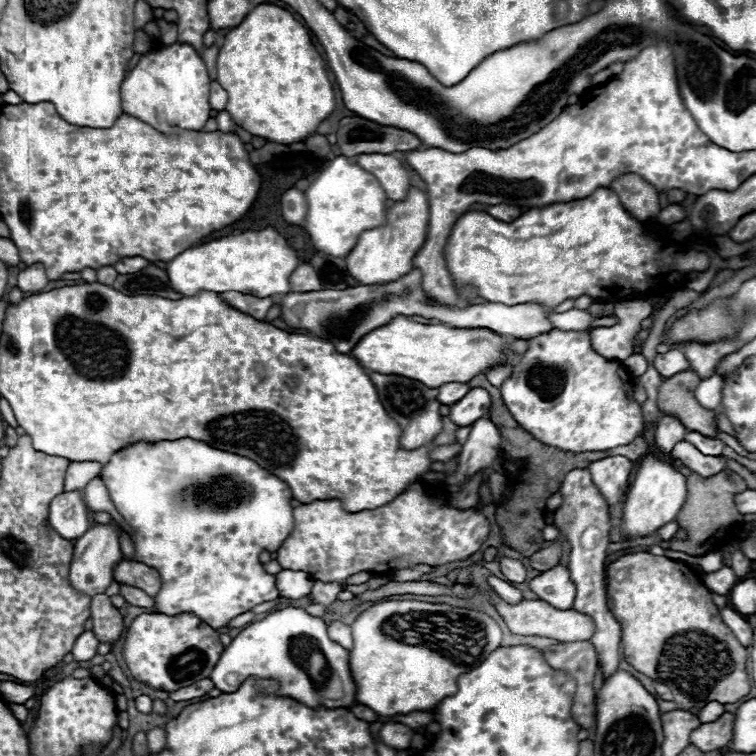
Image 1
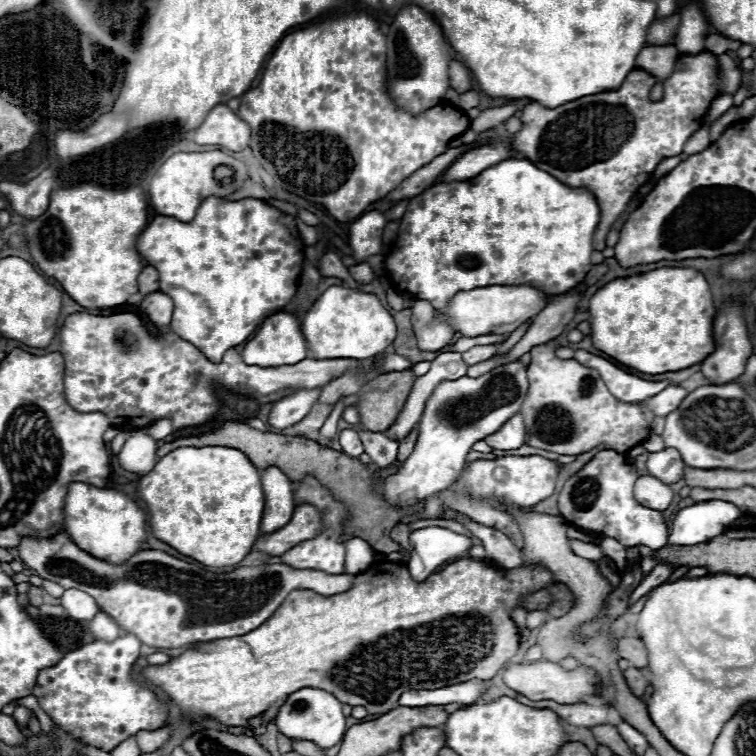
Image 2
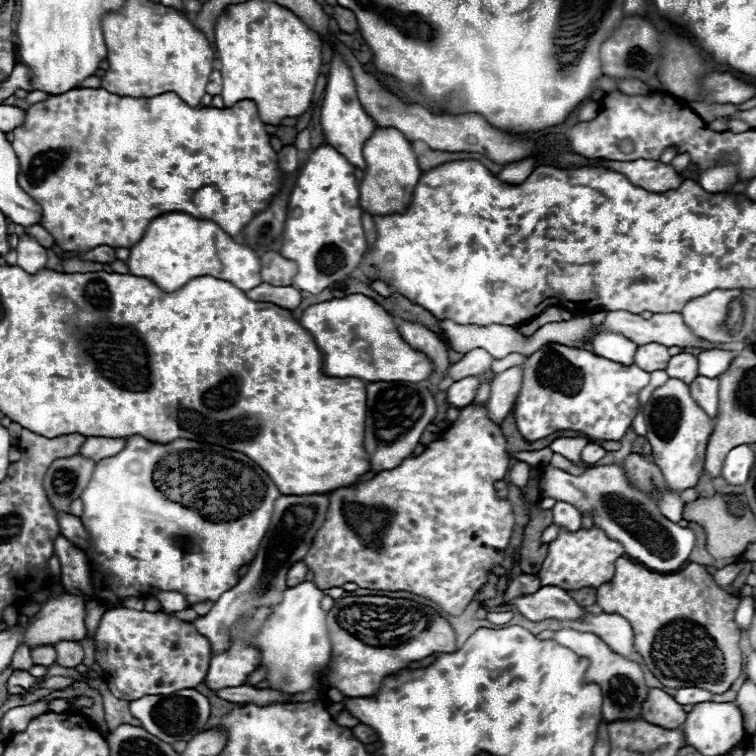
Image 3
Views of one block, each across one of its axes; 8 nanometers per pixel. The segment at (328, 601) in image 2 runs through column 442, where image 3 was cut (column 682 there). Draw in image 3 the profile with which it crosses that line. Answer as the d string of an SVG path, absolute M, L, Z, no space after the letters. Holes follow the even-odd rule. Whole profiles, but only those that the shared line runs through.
M620 556L616 560L614 578L596 590L596 604L602 612L616 612L632 624L636 652L644 658L648 670L668 688L688 688L688 684L696 684L698 688L708 688L712 694L722 694L742 674L744 658L740 650L740 628L734 622L740 596L720 588L702 564L688 562L676 572L660 574Z

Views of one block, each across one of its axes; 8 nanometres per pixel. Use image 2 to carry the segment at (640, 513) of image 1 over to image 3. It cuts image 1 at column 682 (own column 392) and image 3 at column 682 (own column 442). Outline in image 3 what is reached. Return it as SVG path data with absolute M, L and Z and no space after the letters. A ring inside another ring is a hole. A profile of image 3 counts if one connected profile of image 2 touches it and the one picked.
M670 378L664 386L652 392L650 400L642 406L642 410L648 428L646 438L652 446L652 458L662 470L666 484L672 490L696 486L704 470L706 446L714 430L714 420L690 396L690 386L678 378Z

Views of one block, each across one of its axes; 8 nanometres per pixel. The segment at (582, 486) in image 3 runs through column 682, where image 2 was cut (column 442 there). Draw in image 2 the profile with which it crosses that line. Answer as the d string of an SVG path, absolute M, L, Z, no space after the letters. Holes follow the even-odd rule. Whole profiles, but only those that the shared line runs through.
M428 526L428 528L414 530L410 534L410 544L412 544L412 550L410 550L410 560L408 560L408 570L416 582L424 582L434 570L442 568L444 564L452 562L462 552L466 552L472 546L472 540L468 536L456 534L456 532L442 528L442 526Z

